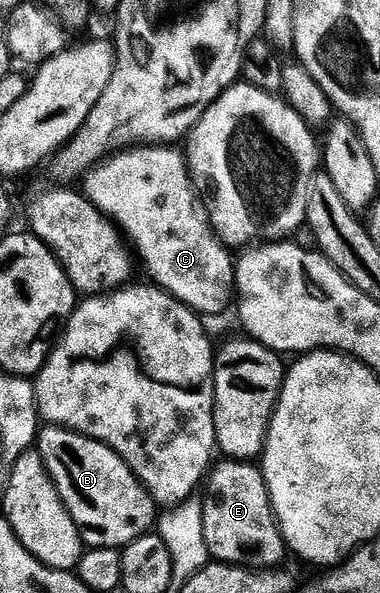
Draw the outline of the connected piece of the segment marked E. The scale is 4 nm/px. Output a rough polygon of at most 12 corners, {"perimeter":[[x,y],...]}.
{"perimeter":[[226,458],[203,494],[210,556],[276,568],[287,555],[264,470]]}

